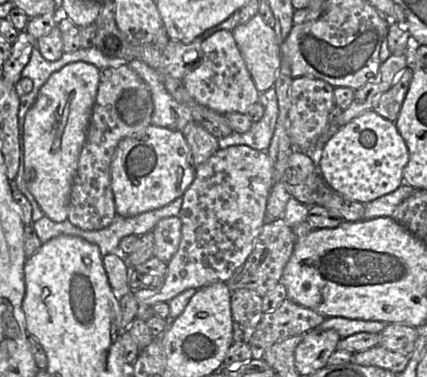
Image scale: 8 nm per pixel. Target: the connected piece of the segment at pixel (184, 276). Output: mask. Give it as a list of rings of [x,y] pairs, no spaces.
[[[246,145],[219,149],[196,167],[193,183],[183,195],[178,217],[182,222],[177,252],[167,263],[161,287],[135,290],[138,304],[169,302],[183,291],[227,282],[251,254],[265,224],[266,205],[273,186],[273,166],[266,151]]]

